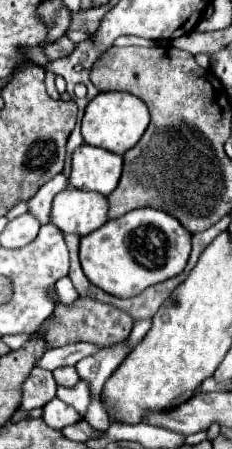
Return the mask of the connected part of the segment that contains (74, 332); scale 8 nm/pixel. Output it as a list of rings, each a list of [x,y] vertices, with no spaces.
[[[53,286],[49,288],[49,296],[53,298],[55,308],[53,308],[53,314],[39,326],[37,334],[41,334],[47,342],[47,346],[51,346],[51,348],[53,346],[67,346],[67,344],[75,344],[75,342],[89,342],[89,344],[103,348],[103,346],[117,344],[131,334],[133,318],[111,304],[93,300],[93,298],[77,298],[71,306],[65,306],[59,300]]]

